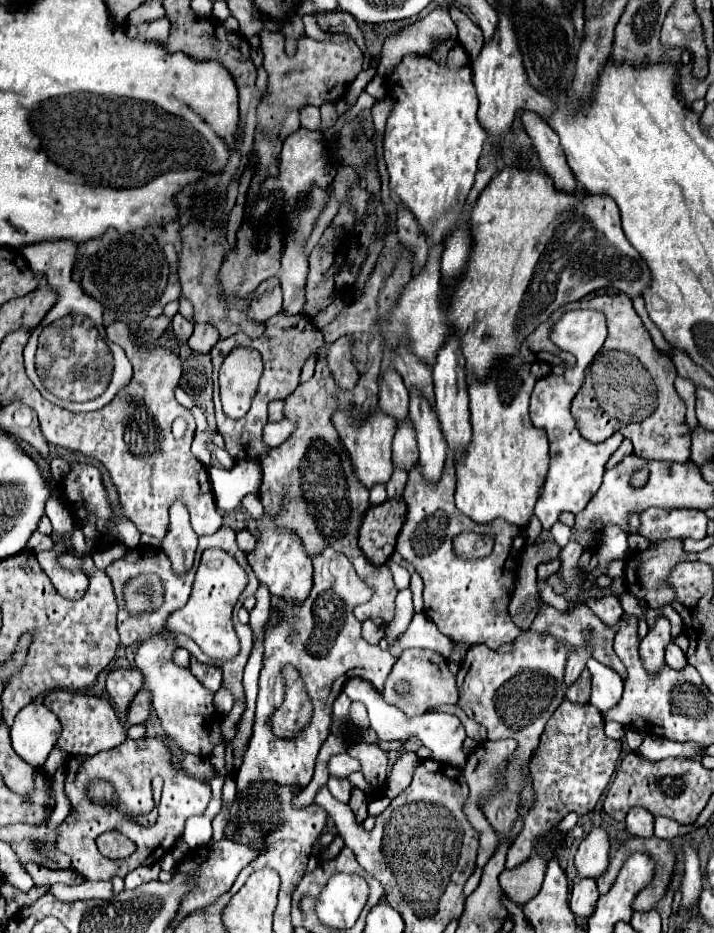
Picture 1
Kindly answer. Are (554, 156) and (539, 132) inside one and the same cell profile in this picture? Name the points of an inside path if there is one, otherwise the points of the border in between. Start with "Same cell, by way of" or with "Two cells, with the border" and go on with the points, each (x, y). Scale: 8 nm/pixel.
Same cell, by way of (542, 144)

